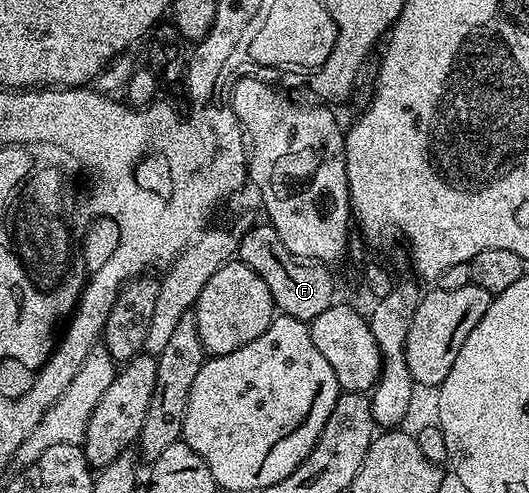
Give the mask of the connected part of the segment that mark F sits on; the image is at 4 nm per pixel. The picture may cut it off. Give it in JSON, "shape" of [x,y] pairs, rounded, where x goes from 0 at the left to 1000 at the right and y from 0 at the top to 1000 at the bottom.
{"shape":[[[488,450],[454,485],[450,525],[471,540],[509,580],[522,627],[537,641],[575,653],[599,645],[635,606],[633,568],[616,533],[590,531],[552,515],[546,499],[531,491],[531,475],[509,450]]]}

